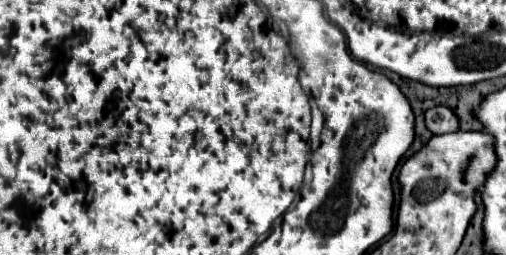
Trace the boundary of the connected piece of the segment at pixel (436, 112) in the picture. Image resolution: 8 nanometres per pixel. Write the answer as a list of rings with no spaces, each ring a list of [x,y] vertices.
[[[432,107],[426,111],[426,127],[434,135],[458,131],[458,119],[448,107]]]

